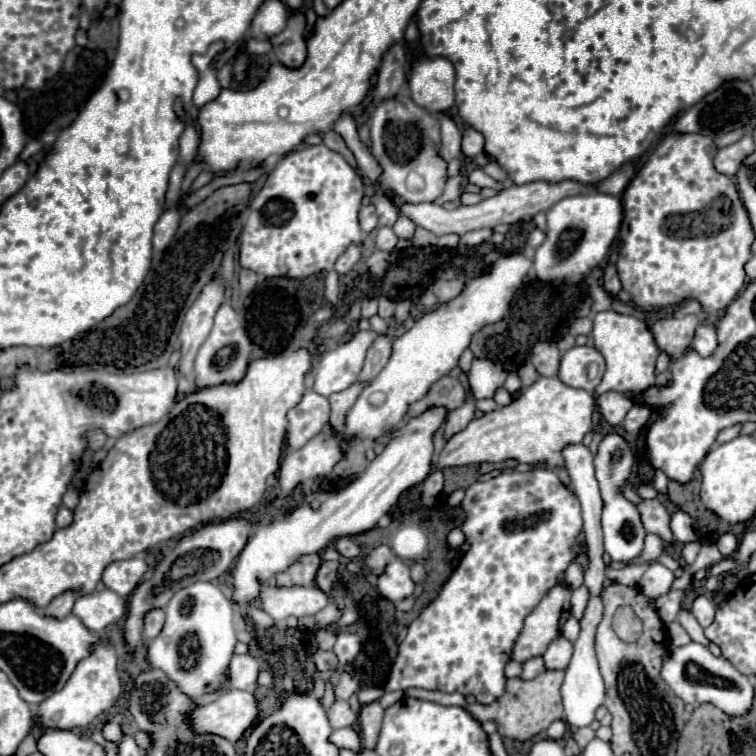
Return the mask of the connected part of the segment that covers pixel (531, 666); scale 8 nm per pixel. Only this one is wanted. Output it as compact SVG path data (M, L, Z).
M541 656L531 658L529 662L525 662L525 664L523 664L523 674L521 674L521 678L523 678L523 680L535 678L541 670L545 670L545 666L543 666L543 658L541 658Z

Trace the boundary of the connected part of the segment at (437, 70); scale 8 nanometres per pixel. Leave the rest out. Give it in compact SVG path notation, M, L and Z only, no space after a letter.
M421 58L415 62L409 76L409 90L413 102L425 106L429 112L447 112L455 102L455 68L447 58Z

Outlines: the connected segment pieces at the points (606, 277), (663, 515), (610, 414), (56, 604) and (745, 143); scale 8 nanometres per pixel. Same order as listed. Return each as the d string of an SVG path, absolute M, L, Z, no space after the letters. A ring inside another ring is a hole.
M607 266L605 272L603 272L603 288L607 294L611 296L617 296L617 292L621 290L621 282L617 278L617 270L615 266Z
M643 500L639 504L639 510L641 510L641 520L645 530L661 536L667 544L671 544L673 542L673 532L669 528L671 514L665 508L665 504L661 500Z
M619 392L601 394L597 404L599 404L599 412L601 412L603 420L609 422L611 426L619 426L623 422L625 414L629 412L629 408L633 406L633 402L627 396L619 394Z
M63 592L61 596L57 596L45 610L43 614L45 616L51 616L51 618L65 618L71 614L71 608L73 608L73 602L75 602L75 594L73 592Z
M751 134L743 136L739 142L731 144L731 146L725 146L721 148L717 154L715 154L715 168L721 172L721 174L727 174L727 176L735 176L741 162L755 150L755 140Z

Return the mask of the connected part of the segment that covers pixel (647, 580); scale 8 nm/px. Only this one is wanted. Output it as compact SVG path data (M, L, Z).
M649 564L647 572L643 574L643 578L639 582L639 588L641 588L641 592L645 596L655 600L655 598L659 598L659 596L663 596L663 594L667 594L671 590L673 580L675 580L675 576L673 576L673 572L667 566Z

